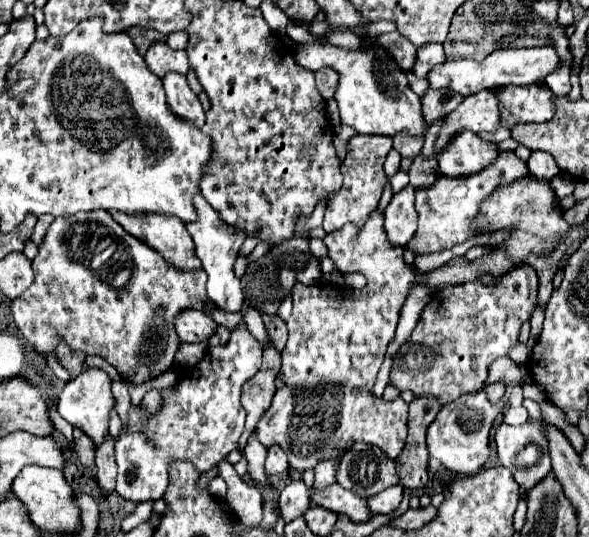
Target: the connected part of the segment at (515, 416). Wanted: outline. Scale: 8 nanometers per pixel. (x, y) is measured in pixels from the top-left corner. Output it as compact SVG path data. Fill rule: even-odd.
M509 407L509 409L505 411L503 421L505 421L507 425L521 425L521 423L527 421L527 411L525 411L523 407Z

